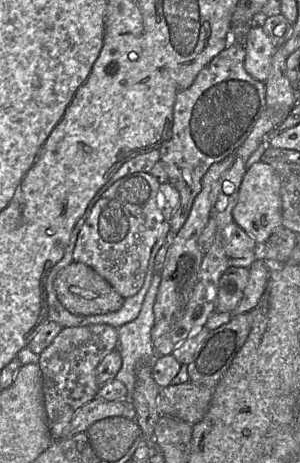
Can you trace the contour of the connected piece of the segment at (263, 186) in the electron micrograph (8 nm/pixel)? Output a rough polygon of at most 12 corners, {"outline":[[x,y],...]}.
{"outline":[[246,170],[232,216],[263,245],[281,227],[280,179]]}

